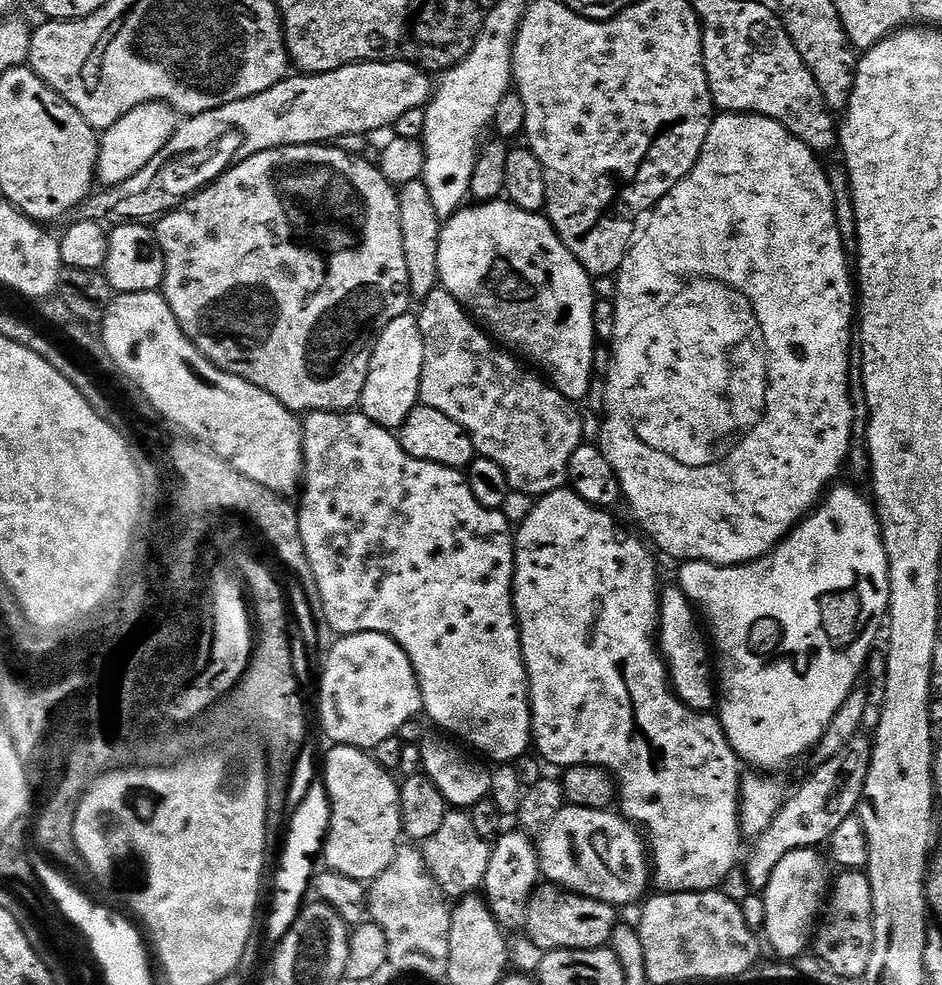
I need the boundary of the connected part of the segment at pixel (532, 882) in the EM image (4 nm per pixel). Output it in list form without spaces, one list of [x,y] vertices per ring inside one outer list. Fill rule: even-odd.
[[[523,830],[515,831],[505,831],[492,844],[490,866],[486,870],[482,889],[482,895],[487,900],[488,908],[494,914],[494,918],[499,922],[501,928],[509,933],[516,931],[519,933],[523,929],[532,891],[537,888],[542,880],[537,841]]]

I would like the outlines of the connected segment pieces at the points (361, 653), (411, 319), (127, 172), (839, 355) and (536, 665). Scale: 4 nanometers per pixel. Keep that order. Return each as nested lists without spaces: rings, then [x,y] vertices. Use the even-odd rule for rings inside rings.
[[[359,632],[353,636],[341,636],[330,651],[323,657],[324,673],[320,676],[320,724],[331,743],[345,748],[363,748],[375,750],[378,742],[398,736],[406,722],[417,719],[424,707],[420,693],[420,683],[414,666],[398,646],[386,634],[377,632]]]
[[[405,314],[394,318],[386,330],[378,338],[374,346],[374,354],[370,362],[370,370],[366,378],[366,386],[362,390],[359,407],[364,415],[369,416],[378,426],[389,430],[398,430],[406,422],[409,414],[418,406],[420,399],[420,379],[422,378],[422,362],[424,361],[424,343],[420,321],[415,315]]]
[[[143,104],[118,118],[118,122],[114,122],[114,126],[107,128],[99,137],[97,181],[104,186],[115,186],[126,182],[126,178],[134,178],[134,174],[138,174],[138,170],[142,170],[142,166],[146,166],[146,162],[150,162],[150,158],[166,146],[166,142],[170,142],[177,123],[177,113],[168,104]]]
[[[742,112],[717,115],[702,146],[702,154],[692,167],[692,173],[682,178],[674,190],[667,192],[647,214],[636,221],[636,234],[614,277],[614,338],[610,341],[612,358],[605,379],[606,394],[602,411],[604,416],[608,416],[600,428],[596,444],[617,474],[621,495],[626,502],[628,500],[643,530],[650,536],[649,541],[657,549],[660,547],[666,555],[673,556],[676,562],[705,560],[711,564],[730,566],[748,564],[751,560],[762,558],[824,499],[833,487],[832,479],[849,459],[852,399],[848,393],[848,355],[854,347],[854,276],[850,271],[849,253],[842,246],[842,238],[838,238],[828,173],[825,165],[820,165],[816,160],[819,160],[817,153],[811,152],[797,136],[770,118]],[[688,272],[724,276],[724,280],[732,280],[736,288],[744,288],[744,292],[756,300],[756,312],[760,312],[760,324],[764,324],[764,330],[754,322],[748,304],[726,288],[706,282],[696,286],[676,286],[680,280],[684,280],[684,276],[688,276]],[[766,336],[768,348],[772,348],[772,384],[776,384],[776,388],[772,388],[772,396],[768,396],[768,420],[756,428],[756,436],[752,436],[752,440],[748,440],[748,444],[744,444],[744,448],[740,448],[740,452],[736,452],[728,464],[720,464],[720,468],[700,468],[700,472],[696,472],[696,468],[680,468],[680,464],[708,462],[710,446],[716,438],[756,420],[766,392]]]
[[[565,486],[565,487],[562,487],[562,488],[559,488],[559,490],[557,490],[557,491],[556,491],[556,492],[551,492],[551,494],[549,494],[549,496],[542,496],[542,497],[539,497],[539,499],[537,499],[537,500],[536,500],[536,501],[535,501],[535,503],[533,503],[533,505],[532,505],[532,513],[530,513],[530,515],[529,515],[529,516],[528,516],[528,517],[527,517],[527,518],[525,518],[525,520],[523,520],[523,521],[522,521],[522,523],[520,523],[520,525],[518,525],[518,527],[517,527],[517,528],[516,528],[516,529],[515,529],[515,532],[514,532],[514,543],[515,543],[515,546],[516,546],[516,569],[515,569],[515,570],[514,570],[514,574],[513,574],[513,575],[512,575],[512,601],[513,601],[513,602],[514,602],[514,610],[515,610],[515,611],[516,611],[516,623],[517,623],[517,624],[519,624],[519,626],[520,626],[520,641],[521,641],[521,642],[522,642],[522,654],[523,654],[523,655],[524,655],[524,665],[525,665],[525,666],[526,666],[526,670],[527,670],[527,671],[528,671],[528,689],[529,689],[529,690],[530,690],[530,698],[531,698],[531,699],[532,699],[532,738],[533,738],[533,741],[534,741],[534,748],[535,748],[535,751],[536,751],[536,752],[537,752],[537,753],[538,753],[538,755],[539,755],[539,757],[540,757],[540,759],[541,759],[541,761],[543,761],[543,763],[544,763],[544,764],[545,764],[545,765],[548,765],[548,764],[557,764],[557,766],[558,766],[558,768],[557,768],[557,769],[560,769],[560,770],[563,770],[563,769],[566,769],[566,768],[573,768],[573,767],[574,767],[574,766],[578,766],[578,765],[579,765],[579,764],[593,764],[593,765],[594,765],[594,766],[598,766],[598,767],[599,767],[599,768],[607,768],[607,769],[609,769],[609,770],[610,770],[610,771],[611,771],[611,773],[612,773],[612,775],[613,775],[613,777],[614,777],[614,779],[615,779],[615,781],[616,781],[616,783],[617,783],[617,785],[618,785],[618,808],[619,808],[619,804],[620,804],[620,808],[621,808],[621,809],[620,809],[620,808],[619,808],[619,811],[620,811],[620,812],[621,812],[621,813],[622,813],[622,815],[623,815],[623,817],[624,817],[624,819],[625,819],[625,820],[627,820],[627,821],[629,821],[629,822],[631,822],[631,823],[633,823],[633,824],[635,824],[635,825],[637,825],[637,826],[639,826],[639,827],[640,827],[640,828],[641,828],[641,829],[642,829],[642,832],[643,832],[643,835],[644,835],[644,836],[645,836],[645,837],[646,837],[646,844],[647,844],[647,847],[648,847],[648,848],[649,848],[649,849],[650,849],[650,880],[651,880],[651,883],[652,883],[652,884],[653,884],[653,885],[655,885],[655,887],[656,887],[656,884],[657,884],[657,886],[658,886],[658,887],[656,887],[656,888],[657,888],[657,889],[659,889],[659,891],[660,891],[660,892],[661,892],[661,893],[671,893],[671,892],[696,892],[696,891],[710,891],[710,890],[712,890],[712,889],[719,889],[719,888],[720,888],[720,887],[721,887],[721,885],[722,885],[722,884],[720,884],[720,883],[722,883],[722,882],[723,882],[723,880],[724,880],[724,879],[726,879],[726,878],[727,878],[727,876],[728,876],[728,875],[730,875],[730,874],[731,874],[731,872],[732,872],[732,871],[734,871],[734,870],[735,870],[735,868],[736,868],[736,871],[737,871],[737,868],[738,868],[738,861],[739,861],[739,860],[740,860],[740,859],[741,859],[741,856],[740,856],[740,840],[741,840],[741,841],[742,841],[742,833],[741,833],[741,831],[740,831],[740,781],[741,781],[741,779],[742,779],[742,771],[741,771],[741,772],[740,772],[740,768],[741,768],[741,769],[742,769],[742,761],[741,761],[741,759],[740,759],[740,757],[739,757],[739,756],[737,756],[737,755],[736,755],[736,751],[734,751],[734,749],[733,749],[733,748],[732,748],[732,747],[731,747],[731,746],[730,746],[730,742],[729,742],[729,741],[728,741],[728,735],[726,735],[726,734],[725,734],[725,732],[724,732],[724,727],[722,727],[722,726],[721,726],[721,725],[720,725],[720,721],[719,721],[719,719],[717,719],[717,717],[716,717],[716,716],[715,716],[715,715],[712,715],[712,714],[709,714],[709,713],[706,713],[706,712],[696,712],[696,711],[694,711],[694,709],[692,709],[692,708],[688,708],[688,707],[686,707],[686,706],[685,706],[685,705],[684,705],[684,703],[682,703],[682,701],[680,701],[680,700],[679,700],[679,699],[678,699],[678,698],[677,698],[677,696],[676,696],[676,694],[675,694],[675,692],[673,692],[673,690],[672,690],[672,686],[671,686],[671,683],[670,683],[670,681],[669,681],[669,678],[668,678],[668,665],[667,665],[667,664],[665,664],[665,663],[664,663],[664,658],[663,658],[663,656],[661,656],[661,655],[660,655],[660,650],[659,650],[659,647],[658,647],[658,629],[659,629],[659,626],[660,626],[660,594],[661,594],[661,591],[662,591],[662,583],[661,583],[661,584],[660,584],[660,572],[659,572],[659,570],[658,570],[658,569],[656,569],[656,560],[655,560],[655,558],[654,558],[654,557],[652,557],[652,552],[653,552],[653,549],[652,549],[652,548],[651,548],[651,547],[649,547],[649,545],[648,545],[648,544],[647,544],[647,543],[645,543],[645,541],[644,541],[644,540],[643,540],[643,542],[644,542],[644,544],[645,544],[645,545],[644,545],[644,544],[643,544],[643,542],[642,542],[642,541],[640,541],[640,540],[639,540],[639,538],[638,538],[638,537],[636,537],[636,536],[635,536],[635,534],[634,534],[634,533],[632,533],[632,532],[627,532],[627,530],[626,530],[626,529],[624,529],[624,528],[619,528],[619,526],[618,526],[618,525],[616,525],[616,520],[615,520],[615,518],[614,518],[614,517],[612,517],[612,515],[613,515],[613,513],[612,513],[612,512],[611,512],[611,511],[608,511],[608,510],[605,510],[605,509],[603,509],[603,508],[595,508],[595,506],[593,506],[593,504],[591,504],[591,503],[590,503],[590,502],[586,502],[586,501],[585,501],[585,500],[583,500],[583,499],[582,499],[582,497],[581,497],[581,496],[580,496],[580,495],[579,495],[579,494],[577,494],[577,493],[576,493],[576,492],[574,492],[574,491],[572,491],[572,489],[571,489],[571,487],[568,487],[568,486]]]

